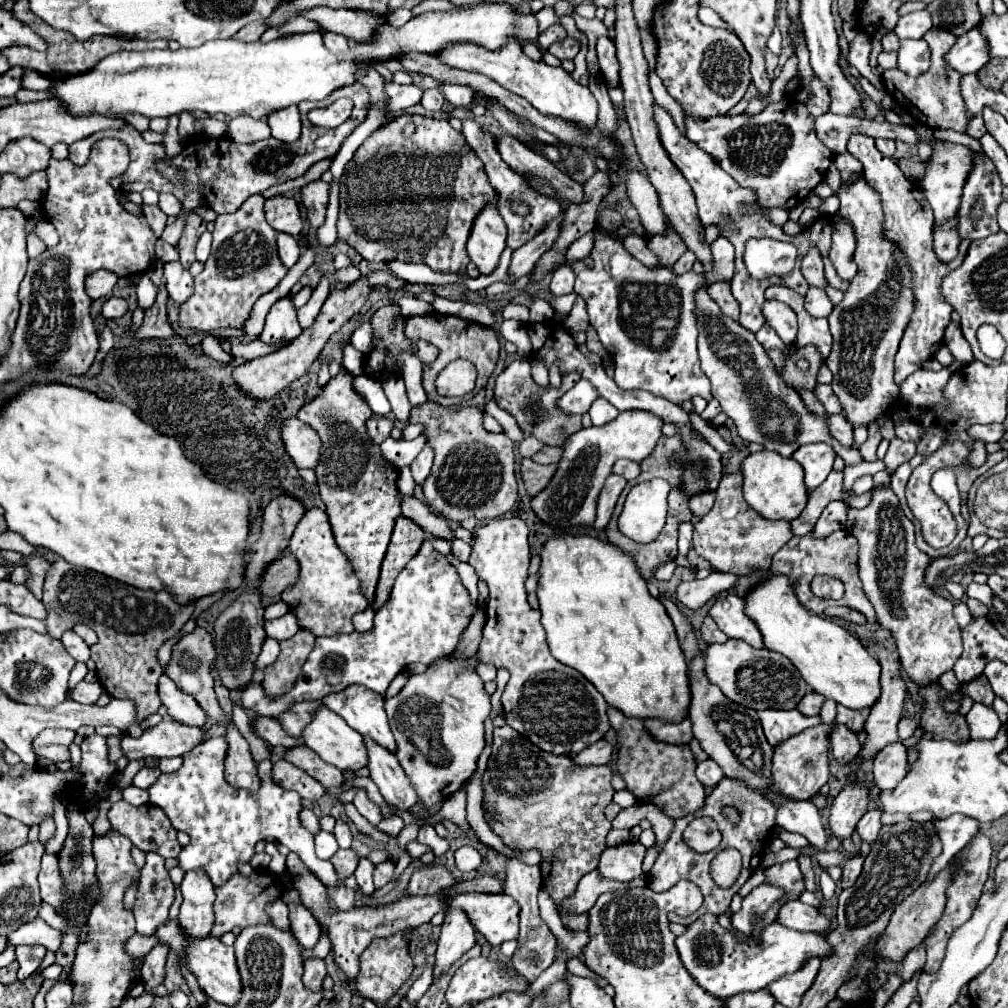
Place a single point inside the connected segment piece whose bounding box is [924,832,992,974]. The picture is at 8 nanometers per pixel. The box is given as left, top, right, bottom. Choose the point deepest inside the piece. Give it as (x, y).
(963, 894)

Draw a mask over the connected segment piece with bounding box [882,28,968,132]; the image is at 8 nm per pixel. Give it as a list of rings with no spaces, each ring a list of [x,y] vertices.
[[[932,28],[924,34],[924,40],[928,42],[930,52],[932,52],[932,64],[928,72],[920,76],[908,76],[898,68],[884,70],[882,74],[884,90],[886,94],[892,96],[896,104],[900,104],[902,112],[906,112],[914,122],[930,126],[930,128],[952,128],[956,132],[966,132],[968,116],[966,116],[966,104],[960,94],[960,74],[952,72],[952,68],[946,68],[942,60],[944,52],[956,42],[956,36],[938,28]]]

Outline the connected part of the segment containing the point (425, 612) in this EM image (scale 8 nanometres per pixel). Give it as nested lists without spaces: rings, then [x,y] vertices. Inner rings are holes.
[[[424,538],[418,554],[400,570],[388,602],[376,610],[372,630],[354,630],[352,634],[340,634],[330,638],[320,636],[292,692],[270,698],[264,696],[260,684],[250,684],[242,692],[242,704],[260,716],[276,718],[294,702],[320,700],[322,696],[338,692],[348,684],[364,684],[366,688],[372,688],[374,692],[384,696],[392,678],[398,672],[406,670],[410,664],[422,662],[428,666],[436,658],[450,654],[456,648],[462,630],[468,626],[470,612],[474,612],[476,606],[470,602],[468,590],[464,588],[456,568],[448,562],[444,554],[434,550],[434,540],[438,538]]]

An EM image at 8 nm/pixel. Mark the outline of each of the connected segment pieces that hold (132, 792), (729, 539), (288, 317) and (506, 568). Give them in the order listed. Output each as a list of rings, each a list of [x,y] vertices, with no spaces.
[[[136,786],[124,788],[122,794],[124,794],[124,800],[130,802],[130,804],[144,804],[144,802],[148,802],[148,792],[146,790],[140,790]]]
[[[740,472],[726,474],[716,490],[716,502],[712,510],[694,524],[694,550],[708,560],[718,572],[748,574],[754,568],[768,570],[772,556],[794,536],[788,520],[768,520],[758,516],[740,500]]]
[[[290,294],[276,300],[266,316],[266,326],[264,326],[264,332],[260,334],[260,338],[264,342],[270,342],[270,344],[276,340],[288,340],[288,342],[294,340],[302,332],[298,318],[296,318],[296,312],[298,310],[292,304]]]
[[[496,518],[474,532],[478,540],[468,562],[488,582],[488,600],[494,600],[494,608],[492,604],[486,606],[486,632],[478,648],[478,660],[510,672],[502,694],[506,724],[546,752],[572,754],[604,738],[610,730],[606,700],[592,682],[558,662],[548,650],[540,612],[530,608],[524,590],[530,564],[528,532],[520,518]]]

